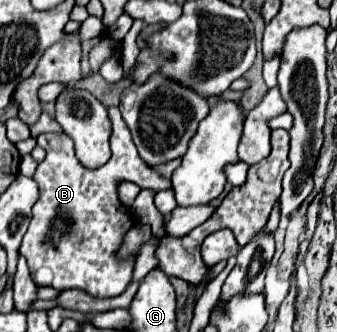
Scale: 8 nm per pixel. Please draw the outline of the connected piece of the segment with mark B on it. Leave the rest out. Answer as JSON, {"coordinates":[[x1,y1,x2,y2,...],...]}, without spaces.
{"coordinates":[[118,107,108,109,112,123,110,136,111,158,106,165,100,167,100,171,92,171,80,165,80,161,74,155,74,141,66,133,44,133,40,135,40,147,46,151,46,159,38,165,34,179,38,184,38,201,32,207,32,221,30,227,22,239,20,255,26,257,30,275,38,285,50,285,54,289,82,289,88,295,94,297,116,297,120,295,128,283,132,281,132,271,136,259,118,259,116,253,130,231,130,225,134,225,134,215,118,201,118,185,122,181,131,181,141,189,151,189,155,192,168,189,172,186,171,180,161,176,154,169,145,165,132,140]]}

